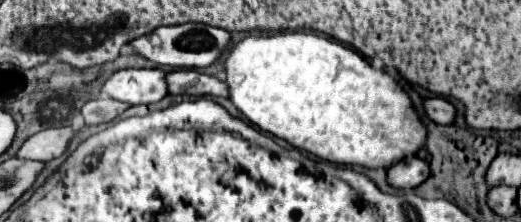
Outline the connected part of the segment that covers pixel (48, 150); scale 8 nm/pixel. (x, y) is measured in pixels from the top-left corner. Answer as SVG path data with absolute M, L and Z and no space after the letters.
M63 126L63 128L47 128L41 130L39 134L31 136L19 150L17 158L27 158L27 160L41 160L41 162L49 162L57 156L61 156L71 138L77 134L75 128L71 126Z

